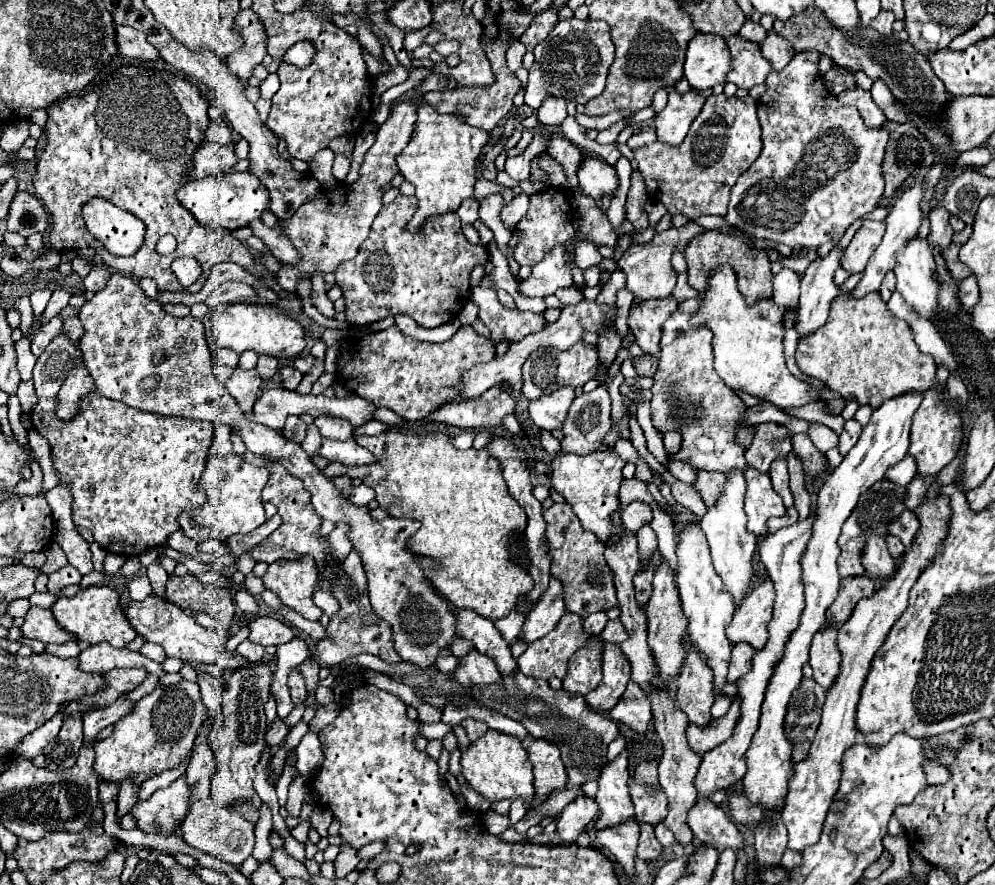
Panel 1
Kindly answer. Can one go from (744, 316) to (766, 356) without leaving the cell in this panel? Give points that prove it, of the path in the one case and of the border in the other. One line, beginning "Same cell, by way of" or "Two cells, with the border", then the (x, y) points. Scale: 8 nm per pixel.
Same cell, by way of (750, 337)

